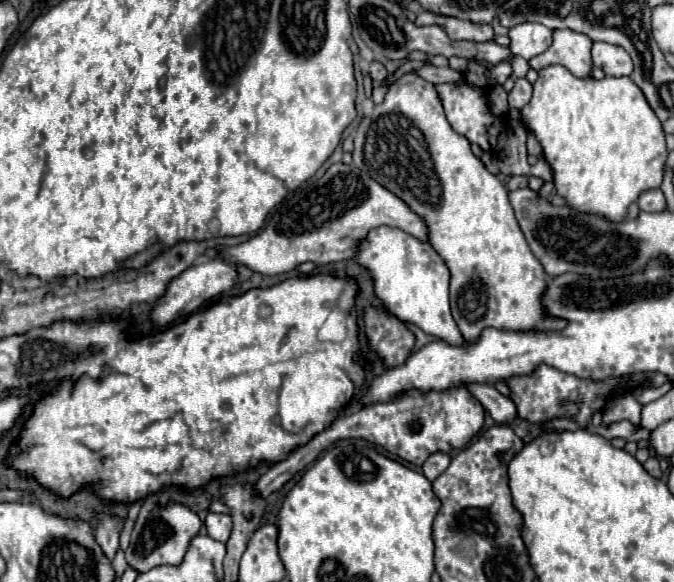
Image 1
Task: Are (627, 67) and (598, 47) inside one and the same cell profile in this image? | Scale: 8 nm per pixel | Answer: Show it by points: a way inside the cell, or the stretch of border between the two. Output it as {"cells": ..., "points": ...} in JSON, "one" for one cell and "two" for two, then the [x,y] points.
{"cells":"one","points":[[619,69],[611,61]]}

